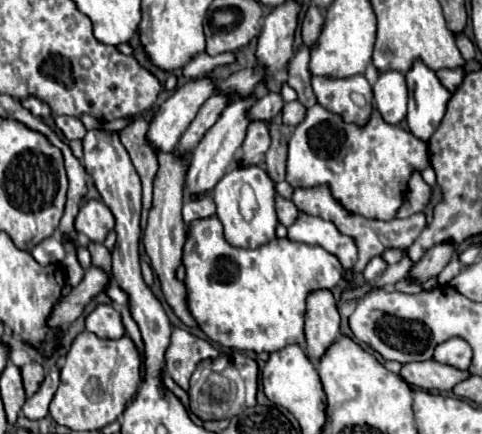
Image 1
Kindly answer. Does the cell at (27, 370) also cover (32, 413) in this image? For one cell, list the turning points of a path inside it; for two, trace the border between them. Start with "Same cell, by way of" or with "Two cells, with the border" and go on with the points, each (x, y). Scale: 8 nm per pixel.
Two cells, with the border (26, 398), (32, 397), (39, 390), (39, 387), (41, 387), (44, 378), (46, 378), (47, 373)

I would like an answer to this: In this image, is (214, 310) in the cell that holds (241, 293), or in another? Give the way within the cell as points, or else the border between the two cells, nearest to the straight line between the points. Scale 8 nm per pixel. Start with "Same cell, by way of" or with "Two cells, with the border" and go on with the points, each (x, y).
Same cell, by way of (225, 301)

